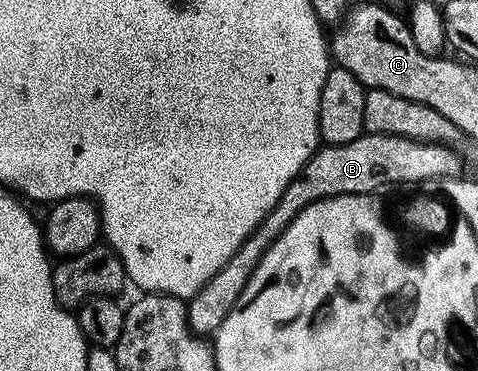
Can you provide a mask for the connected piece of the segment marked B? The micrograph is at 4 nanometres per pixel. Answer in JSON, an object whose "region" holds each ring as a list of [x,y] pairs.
{"region":[[[369,133],[356,137],[356,141],[348,141],[348,145],[319,146],[304,169],[296,173],[288,189],[284,189],[280,201],[276,201],[268,217],[264,217],[264,221],[260,221],[257,229],[246,238],[244,245],[228,257],[224,269],[213,275],[186,303],[186,316],[195,335],[210,337],[218,332],[228,313],[232,313],[240,293],[244,293],[244,285],[248,285],[266,250],[310,203],[333,195],[374,195],[374,187],[381,183],[422,183],[425,179],[445,181],[461,172],[458,170],[462,163],[454,150],[453,146],[445,143],[421,143],[419,139]]]}

